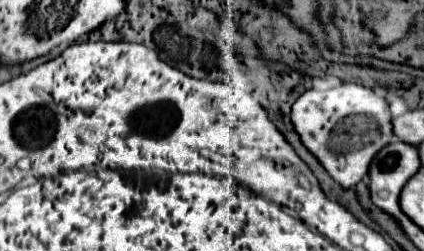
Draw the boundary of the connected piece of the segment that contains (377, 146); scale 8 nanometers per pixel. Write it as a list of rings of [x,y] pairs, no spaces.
[[[344,83],[328,91],[308,89],[292,105],[290,121],[302,145],[342,189],[354,189],[366,175],[372,157],[392,139],[388,101],[376,91],[354,83]]]

